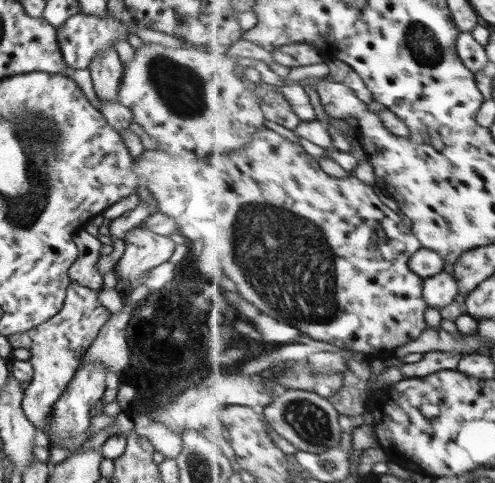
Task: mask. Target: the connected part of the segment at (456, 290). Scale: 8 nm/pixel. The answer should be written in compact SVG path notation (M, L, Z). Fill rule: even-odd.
M444 272L426 279L425 297L432 308L442 311L443 308L454 303L460 294L460 282L456 279L455 274L450 275Z

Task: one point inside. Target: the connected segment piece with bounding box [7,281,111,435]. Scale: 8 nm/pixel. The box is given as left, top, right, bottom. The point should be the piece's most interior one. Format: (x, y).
(57, 346)

